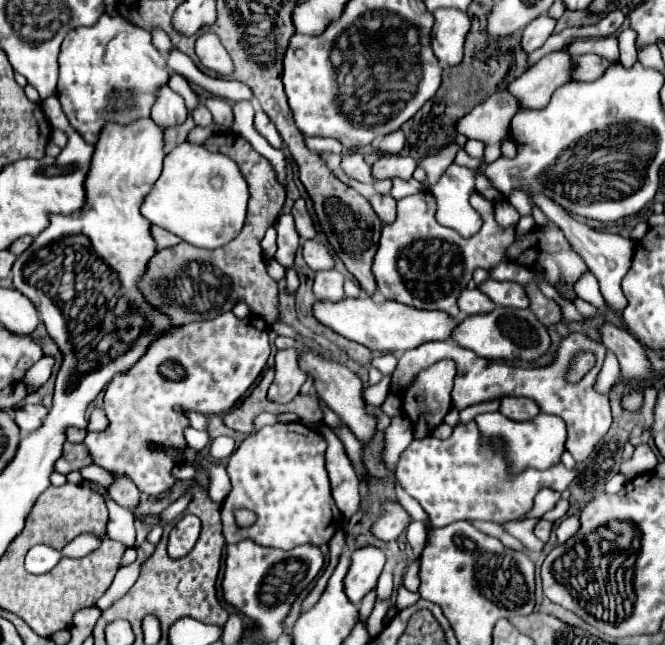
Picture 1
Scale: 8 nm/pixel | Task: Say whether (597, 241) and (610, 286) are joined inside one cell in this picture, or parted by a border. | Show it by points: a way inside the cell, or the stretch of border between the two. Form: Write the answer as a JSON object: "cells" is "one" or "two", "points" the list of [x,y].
{"cells":"one","points":[[622,264]]}

